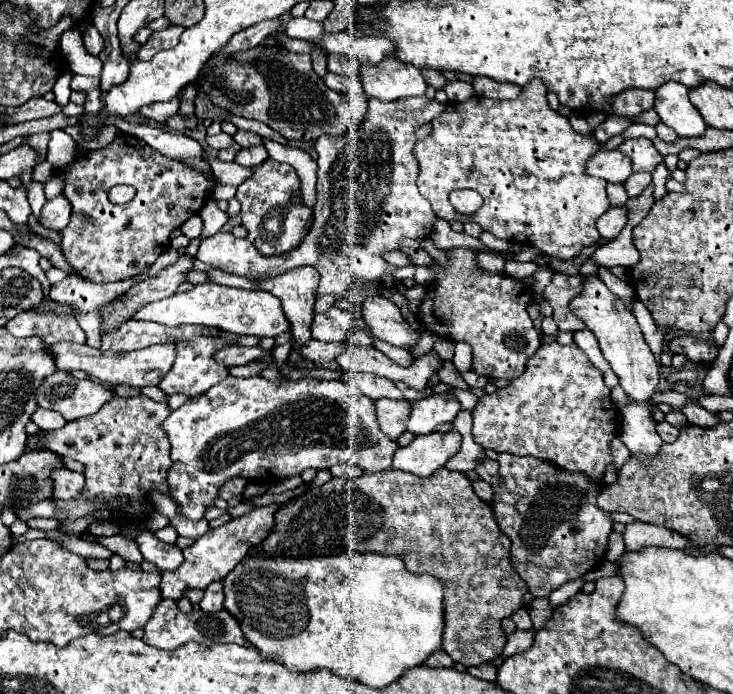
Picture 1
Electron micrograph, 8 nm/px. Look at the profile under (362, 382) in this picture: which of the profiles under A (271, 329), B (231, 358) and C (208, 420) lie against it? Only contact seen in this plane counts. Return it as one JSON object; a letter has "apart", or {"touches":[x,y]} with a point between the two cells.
{"A":"apart","B":"apart","C":{"touches":[360,391]}}

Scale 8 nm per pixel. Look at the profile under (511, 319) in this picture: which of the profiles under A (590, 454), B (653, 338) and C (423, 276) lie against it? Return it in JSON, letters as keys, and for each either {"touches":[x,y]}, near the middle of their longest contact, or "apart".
{"A":{"touches":[526,364]},"B":"apart","C":{"touches":[434,276]}}

